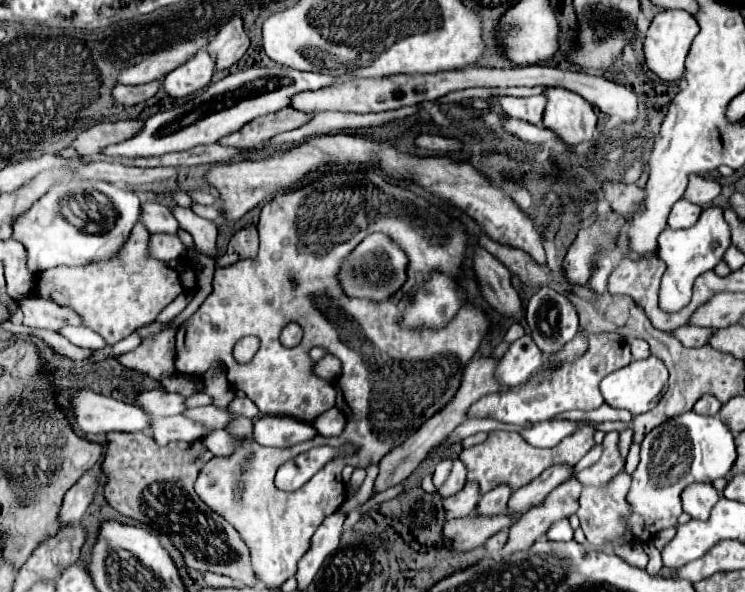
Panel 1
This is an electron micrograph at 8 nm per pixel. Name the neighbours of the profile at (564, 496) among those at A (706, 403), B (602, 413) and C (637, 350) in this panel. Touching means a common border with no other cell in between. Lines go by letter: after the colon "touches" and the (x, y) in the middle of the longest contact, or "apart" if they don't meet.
A: apart
B: apart
C: apart

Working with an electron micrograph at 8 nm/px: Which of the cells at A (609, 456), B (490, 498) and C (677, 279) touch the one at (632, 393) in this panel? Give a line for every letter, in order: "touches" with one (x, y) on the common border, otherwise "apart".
A: apart
B: apart
C: apart

